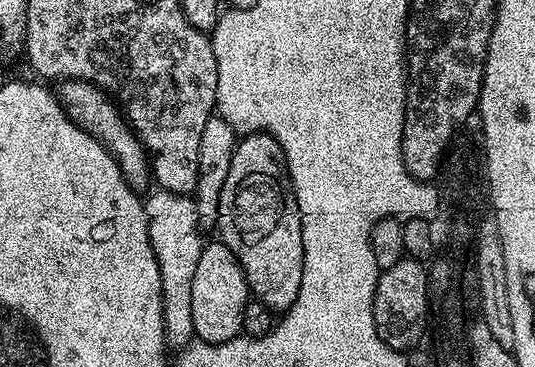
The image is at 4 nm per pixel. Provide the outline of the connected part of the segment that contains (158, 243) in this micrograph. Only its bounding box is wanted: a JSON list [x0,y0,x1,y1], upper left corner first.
[144,189,204,349]

